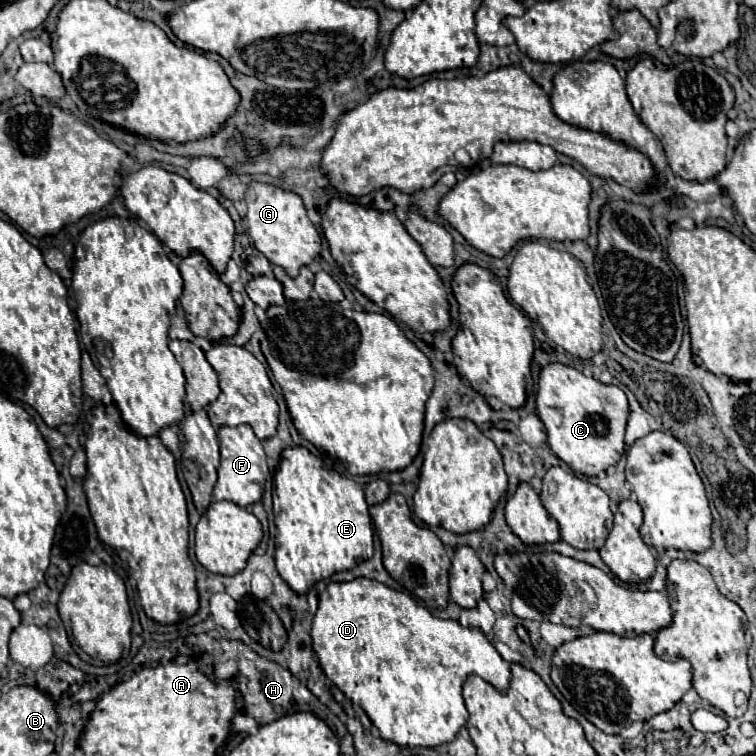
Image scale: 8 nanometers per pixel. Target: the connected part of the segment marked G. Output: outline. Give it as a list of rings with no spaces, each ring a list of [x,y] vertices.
[[[252,182],[246,190],[248,204],[248,234],[254,240],[258,252],[262,252],[270,264],[284,268],[294,278],[302,266],[308,266],[320,254],[320,234],[306,216],[302,198],[290,190]]]

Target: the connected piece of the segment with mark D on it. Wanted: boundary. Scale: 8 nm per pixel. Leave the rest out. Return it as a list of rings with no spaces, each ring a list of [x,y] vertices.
[[[356,578],[340,584],[332,582],[326,586],[324,594],[320,594],[312,622],[312,644],[328,680],[368,714],[380,736],[410,748],[432,748],[452,742],[460,728],[466,726],[468,710],[462,698],[462,686],[468,676],[484,678],[502,694],[506,694],[512,676],[510,664],[502,660],[484,632],[464,628],[456,620],[436,618],[412,596],[368,578]]]

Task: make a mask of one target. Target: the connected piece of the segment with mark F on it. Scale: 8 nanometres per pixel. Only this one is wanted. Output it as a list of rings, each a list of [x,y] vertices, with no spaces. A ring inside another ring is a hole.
[[[248,424],[240,426],[222,426],[218,428],[218,442],[220,442],[220,468],[218,468],[218,482],[214,486],[214,500],[228,500],[242,508],[252,506],[262,498],[264,482],[268,476],[267,456],[264,454],[262,442],[254,436]]]

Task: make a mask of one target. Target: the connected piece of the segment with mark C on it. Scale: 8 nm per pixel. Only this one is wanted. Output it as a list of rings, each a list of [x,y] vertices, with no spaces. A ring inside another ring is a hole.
[[[548,364],[540,372],[536,408],[548,434],[548,446],[574,472],[596,476],[608,466],[618,464],[626,448],[624,430],[630,414],[628,398],[618,386],[606,386],[594,378],[586,378],[582,372],[564,364]]]

